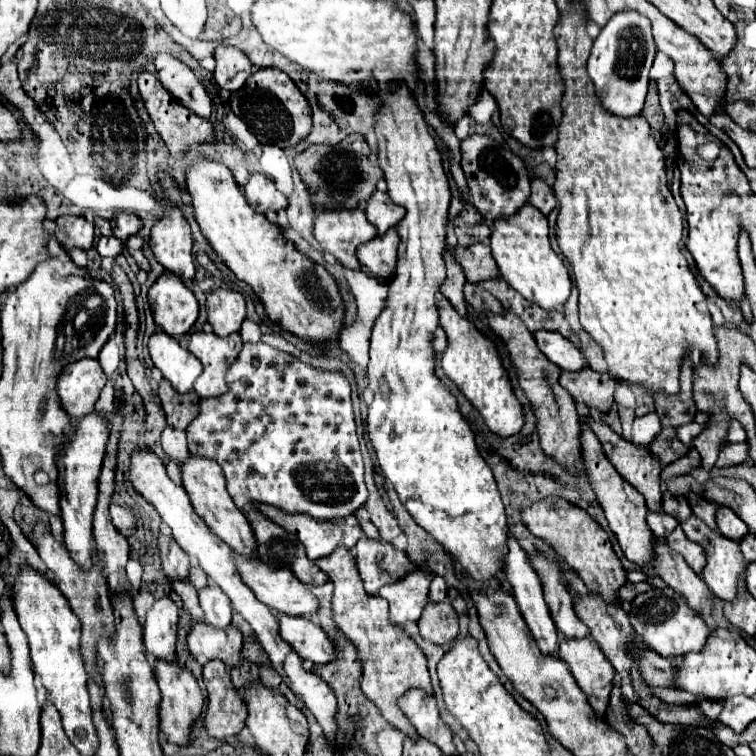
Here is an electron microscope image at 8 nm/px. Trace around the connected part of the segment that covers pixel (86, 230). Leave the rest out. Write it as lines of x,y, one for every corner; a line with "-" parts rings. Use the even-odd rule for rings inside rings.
62,215
56,219
54,237
66,249
88,251
94,245
94,225
78,215

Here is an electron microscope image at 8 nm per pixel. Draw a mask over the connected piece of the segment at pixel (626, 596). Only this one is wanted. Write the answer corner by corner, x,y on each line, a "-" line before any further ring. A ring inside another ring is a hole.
626,583
624,587
620,587
620,589
618,589
618,597
622,599
622,605
628,605
628,603
636,597
636,593
640,593
642,589
648,589
648,585
646,585
646,583
638,583
638,585

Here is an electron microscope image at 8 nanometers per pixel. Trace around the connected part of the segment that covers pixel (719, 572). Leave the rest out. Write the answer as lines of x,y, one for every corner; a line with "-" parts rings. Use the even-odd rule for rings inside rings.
690,517
686,523
682,523
682,529
686,533
686,537
694,543
698,543
704,553
706,553
706,567
702,571
702,579
708,585
708,589
722,601
728,603
736,603
738,601
738,583
746,577
746,561
738,549
738,543
730,541
728,537
724,537
718,531
712,531
710,527
704,525
704,521
698,521
698,517

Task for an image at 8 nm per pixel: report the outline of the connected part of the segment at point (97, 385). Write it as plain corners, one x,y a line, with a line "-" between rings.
80,359
68,363
60,371
56,379
56,393
62,409
70,417
84,417
94,409
104,385
106,373
100,363
96,359

